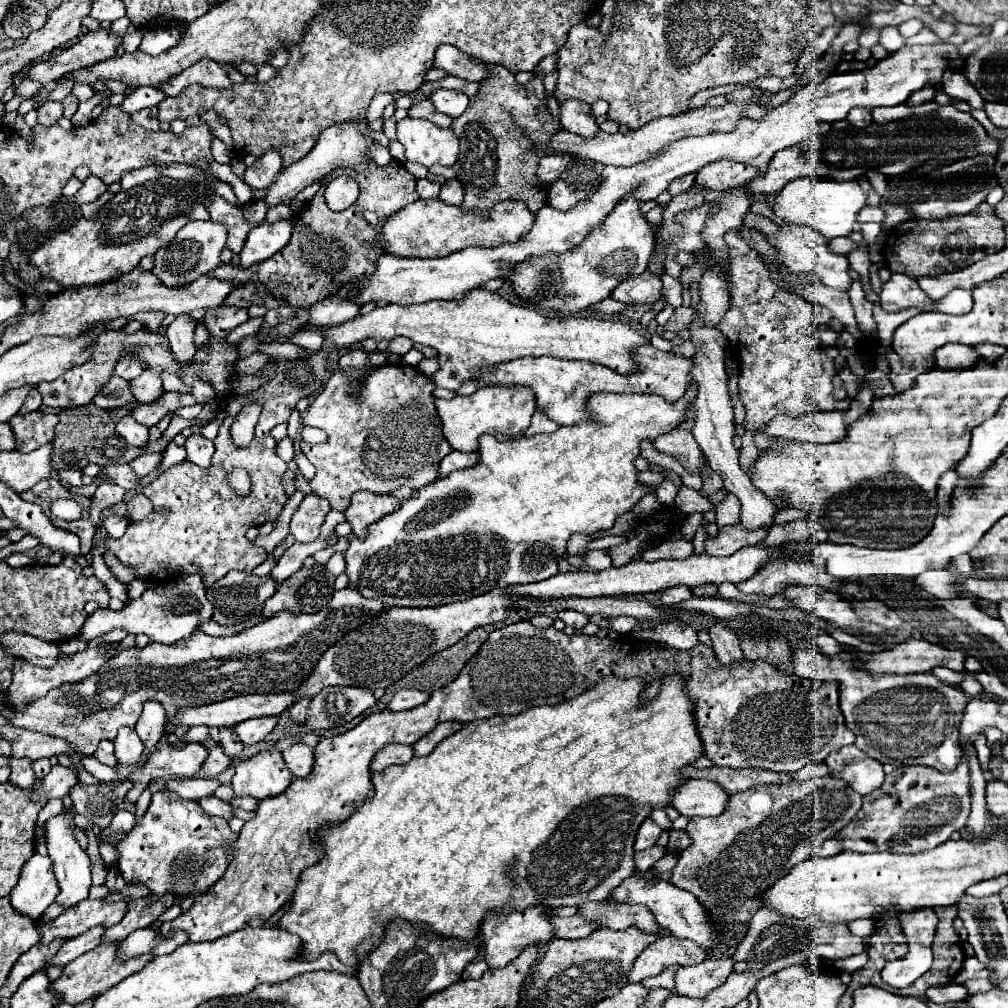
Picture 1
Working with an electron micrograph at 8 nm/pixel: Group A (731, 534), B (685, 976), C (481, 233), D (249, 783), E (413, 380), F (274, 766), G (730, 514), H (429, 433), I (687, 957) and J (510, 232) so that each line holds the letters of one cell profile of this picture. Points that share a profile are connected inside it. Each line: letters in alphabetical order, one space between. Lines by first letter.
A
B
C J
D F
E H
G
I

